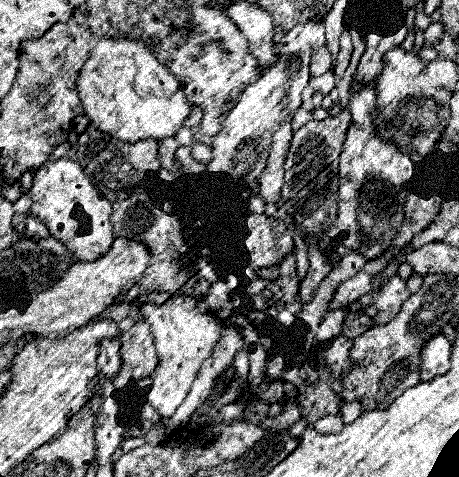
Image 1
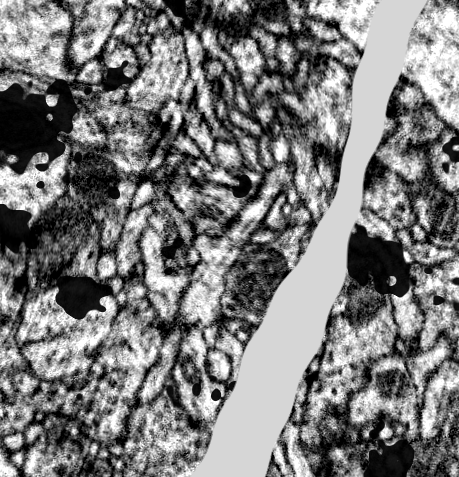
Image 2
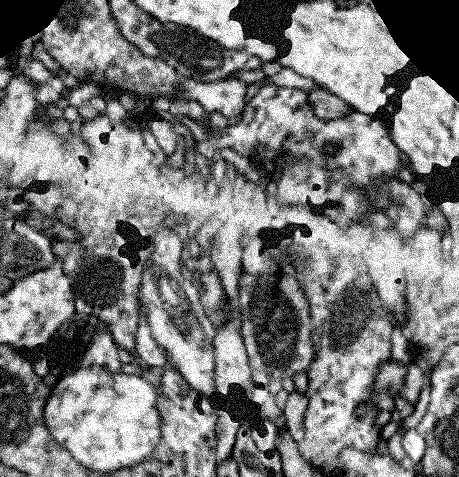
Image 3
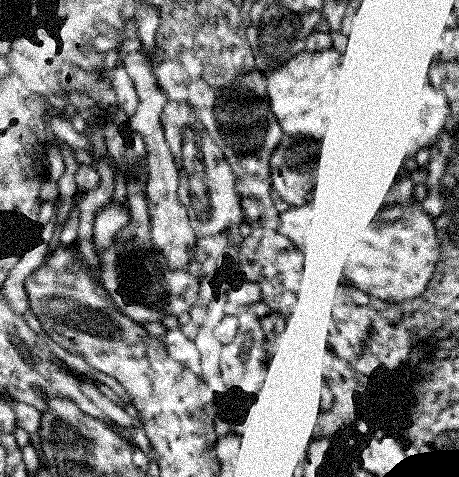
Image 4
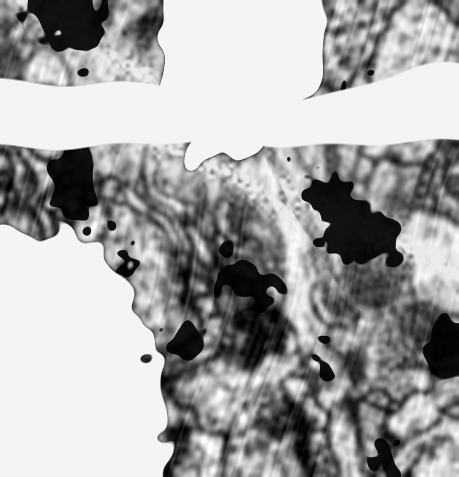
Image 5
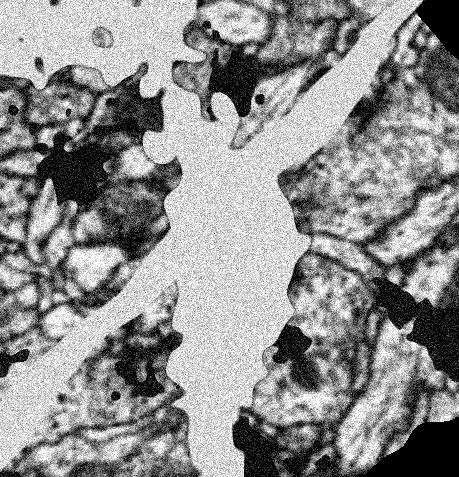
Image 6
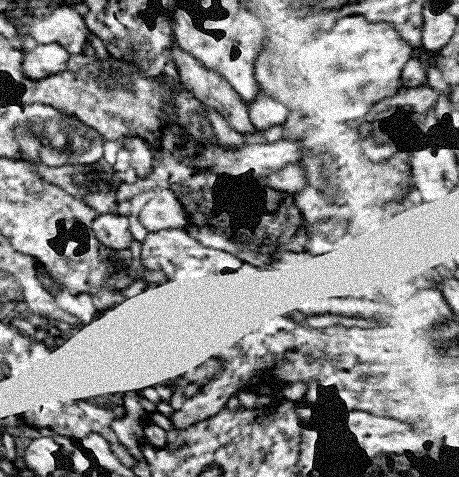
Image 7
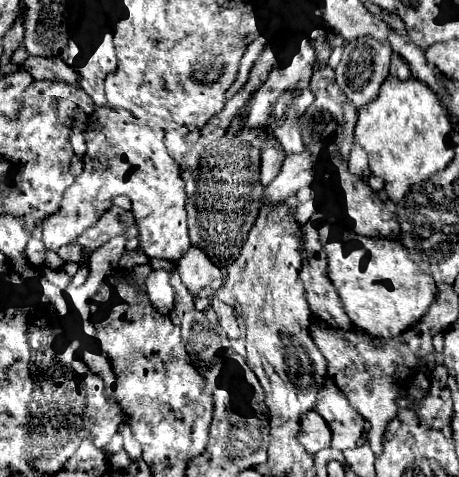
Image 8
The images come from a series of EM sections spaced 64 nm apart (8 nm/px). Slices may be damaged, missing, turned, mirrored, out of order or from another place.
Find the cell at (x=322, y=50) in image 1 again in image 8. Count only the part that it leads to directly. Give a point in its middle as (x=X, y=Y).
(x=224, y=315)

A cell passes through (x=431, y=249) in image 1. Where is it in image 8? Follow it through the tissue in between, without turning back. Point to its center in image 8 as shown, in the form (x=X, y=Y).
(x=35, y=252)

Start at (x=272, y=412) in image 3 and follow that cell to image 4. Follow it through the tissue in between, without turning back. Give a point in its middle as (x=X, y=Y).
(x=198, y=311)

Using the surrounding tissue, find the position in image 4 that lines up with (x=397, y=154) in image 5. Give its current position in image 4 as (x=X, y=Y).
(x=384, y=227)

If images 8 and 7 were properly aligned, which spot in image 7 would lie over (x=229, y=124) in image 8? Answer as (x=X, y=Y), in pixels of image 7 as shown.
(x=328, y=309)

